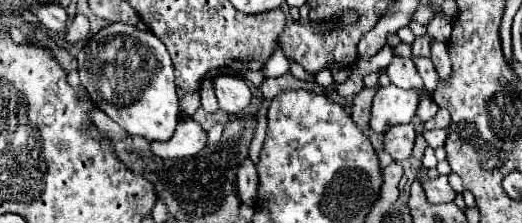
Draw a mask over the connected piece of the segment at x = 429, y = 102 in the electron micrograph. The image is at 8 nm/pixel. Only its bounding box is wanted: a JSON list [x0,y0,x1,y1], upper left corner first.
[416,95,440,121]

